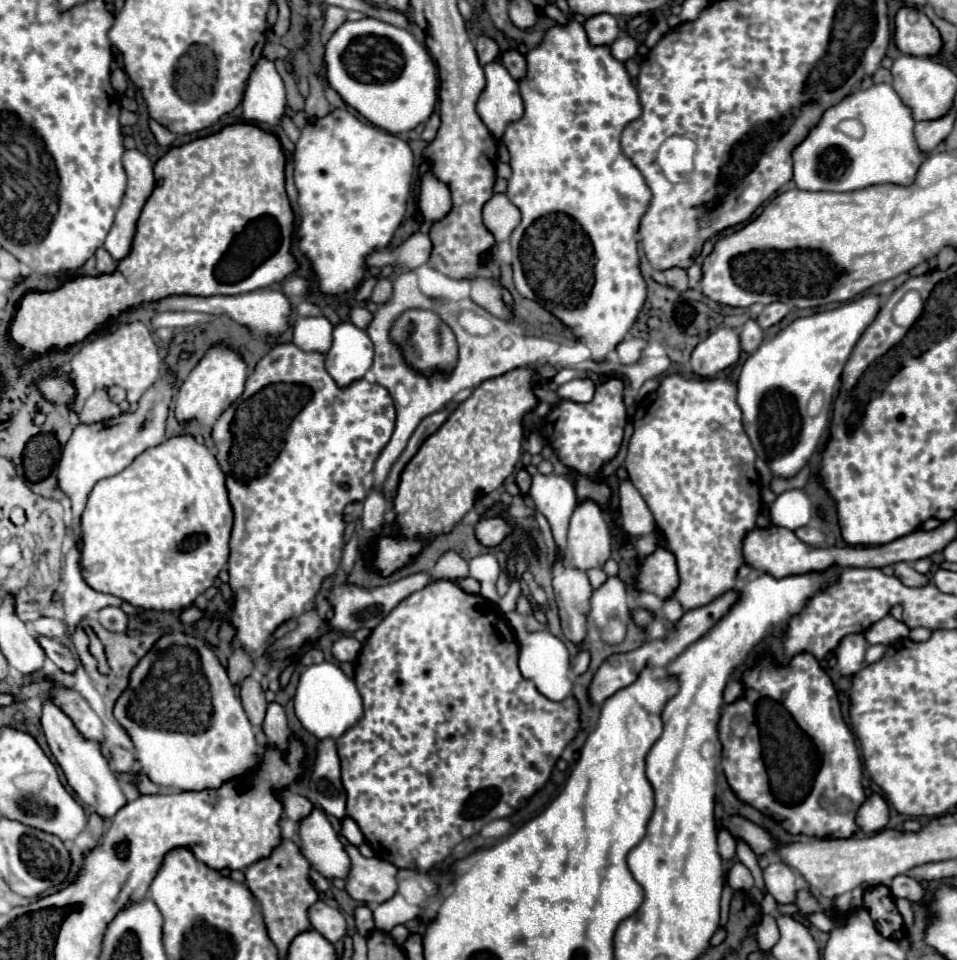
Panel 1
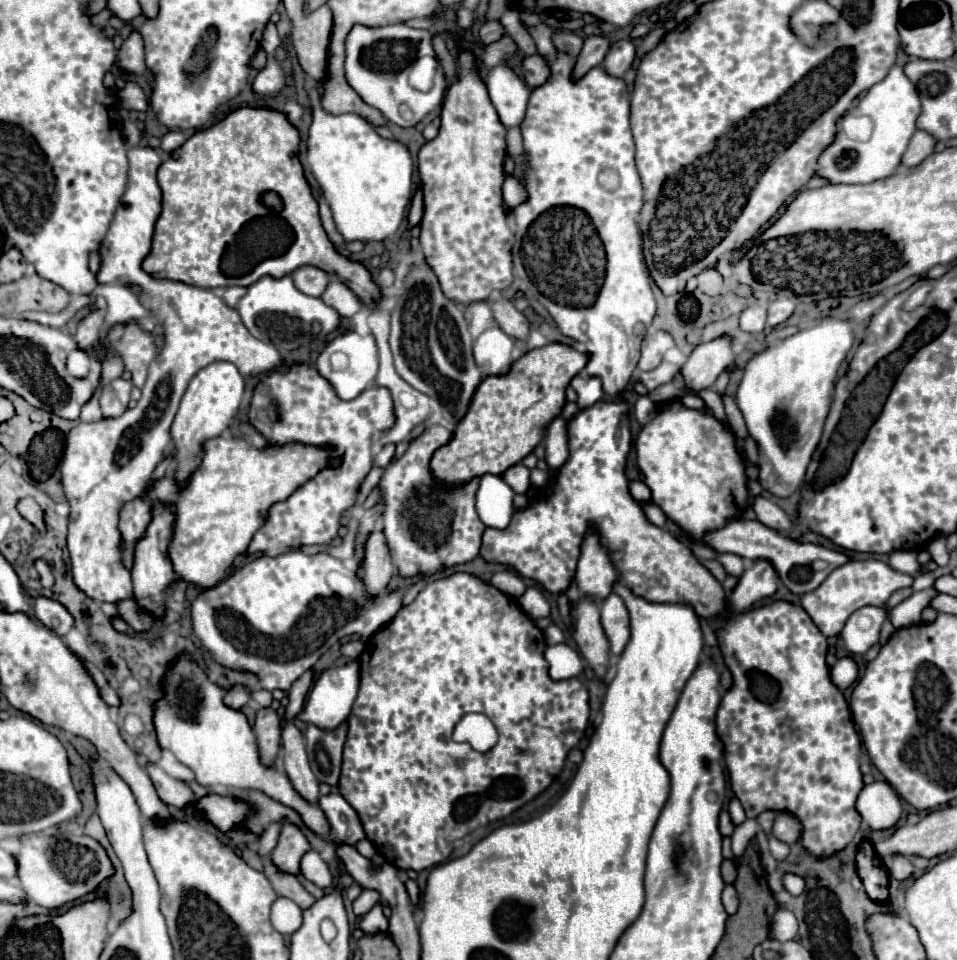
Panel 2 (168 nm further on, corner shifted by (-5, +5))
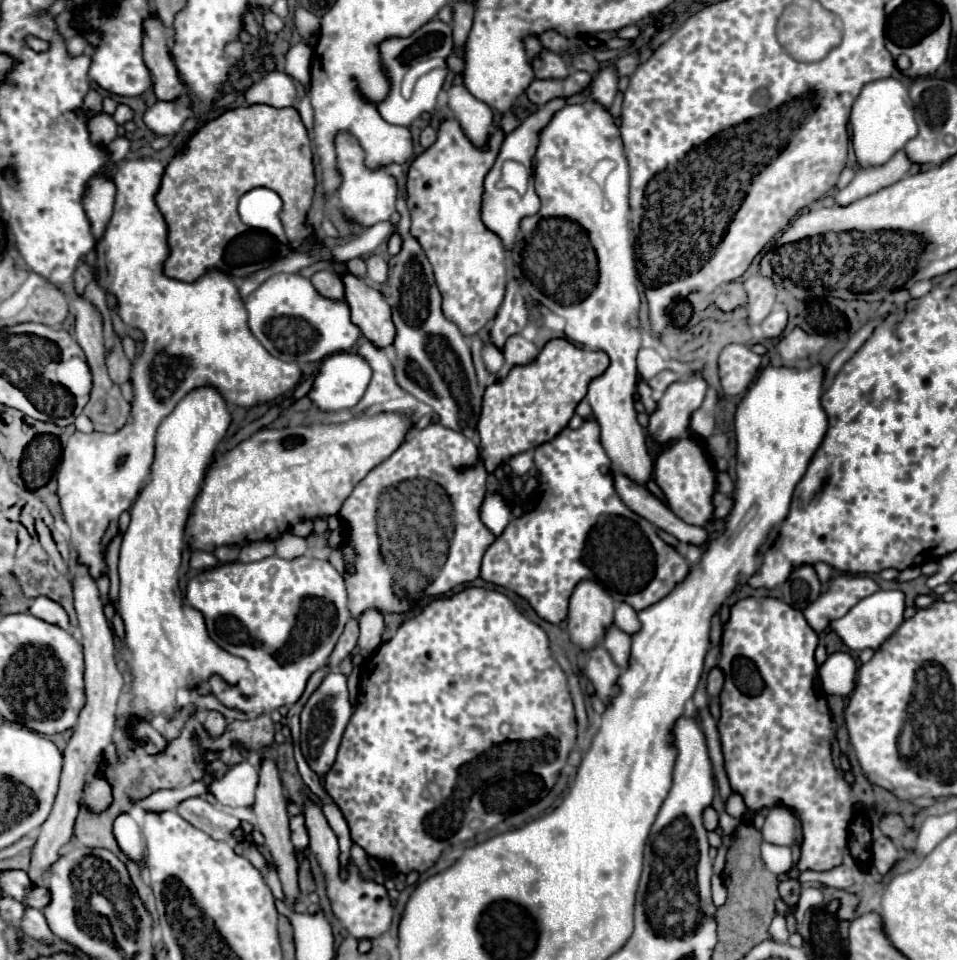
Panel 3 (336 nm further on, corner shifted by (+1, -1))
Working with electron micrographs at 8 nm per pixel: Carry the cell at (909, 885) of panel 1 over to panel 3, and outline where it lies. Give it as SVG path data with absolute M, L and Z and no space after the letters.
M882 835L872 841L872 867L880 875L886 875L898 863L898 859L900 859L898 849L888 837Z

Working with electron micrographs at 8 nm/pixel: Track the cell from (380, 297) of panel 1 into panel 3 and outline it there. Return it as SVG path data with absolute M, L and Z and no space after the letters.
M370 255L368 261L366 261L366 265L368 265L368 273L366 273L366 275L368 275L376 285L382 285L382 283L386 281L386 273L388 273L386 261L384 261L382 257L378 257L378 255Z

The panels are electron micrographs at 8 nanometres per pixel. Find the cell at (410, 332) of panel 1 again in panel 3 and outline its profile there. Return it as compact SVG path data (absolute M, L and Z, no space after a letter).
M404 237L402 251L396 255L396 265L388 273L384 291L396 327L392 343L396 353L396 383L418 401L430 405L440 417L440 425L478 441L474 425L478 423L482 405L482 387L476 379L468 337L462 335L456 323L442 315L442 295L436 287L432 267L414 237Z

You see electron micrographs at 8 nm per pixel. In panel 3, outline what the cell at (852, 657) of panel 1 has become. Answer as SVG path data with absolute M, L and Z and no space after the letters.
M878 591L866 599L862 599L846 617L834 621L830 627L832 631L842 639L842 643L850 651L862 651L862 649L878 649L894 629L904 621L904 595L900 591Z

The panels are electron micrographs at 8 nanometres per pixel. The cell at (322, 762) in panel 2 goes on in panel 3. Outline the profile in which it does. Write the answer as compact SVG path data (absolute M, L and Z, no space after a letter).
M328 673L320 687L310 695L306 701L302 713L300 713L300 749L310 765L310 769L316 775L326 775L330 767L334 765L336 751L342 739L342 733L346 729L346 723L352 715L352 703L348 699L348 687L346 687L346 677L342 673Z

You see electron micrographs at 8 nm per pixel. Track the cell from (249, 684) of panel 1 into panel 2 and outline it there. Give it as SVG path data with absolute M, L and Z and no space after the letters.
M262 709L254 725L256 741L260 747L260 761L266 767L274 767L280 753L280 723L282 719L276 715L274 709Z

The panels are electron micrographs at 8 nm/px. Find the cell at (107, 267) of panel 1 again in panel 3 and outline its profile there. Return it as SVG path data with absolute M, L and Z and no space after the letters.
M274 273L244 301L248 311L248 327L262 347L282 359L296 363L322 361L330 353L348 351L362 335L350 321L346 303L336 303L318 295L312 283L298 273Z

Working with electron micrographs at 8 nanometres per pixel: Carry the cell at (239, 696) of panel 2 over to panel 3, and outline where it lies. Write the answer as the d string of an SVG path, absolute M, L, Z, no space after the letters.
M210 711L210 719L204 721L204 727L214 735L222 735L226 729L226 719L218 711Z

